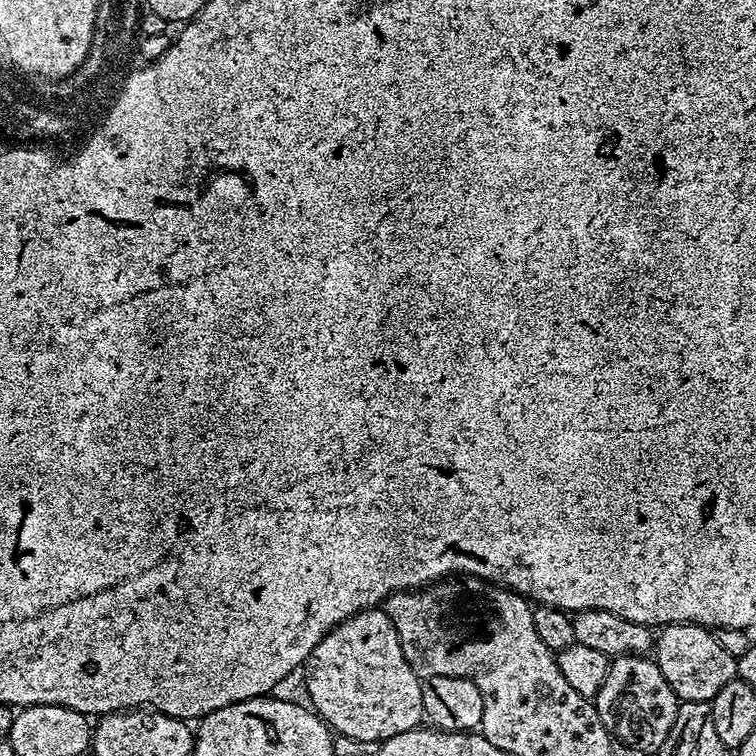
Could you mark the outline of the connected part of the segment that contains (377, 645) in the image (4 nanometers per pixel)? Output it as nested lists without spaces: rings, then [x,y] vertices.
[[[379,607],[354,614],[326,633],[308,655],[307,668],[311,707],[333,733],[362,742],[383,742],[394,738],[394,734],[406,734],[411,728],[421,727],[424,720],[421,677],[406,662],[398,630],[394,630],[394,622]]]

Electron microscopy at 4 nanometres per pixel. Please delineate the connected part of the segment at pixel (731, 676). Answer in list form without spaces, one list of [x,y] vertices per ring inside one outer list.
[[[700,624],[663,625],[654,640],[654,659],[662,678],[670,682],[670,690],[682,702],[711,702],[726,682],[737,679],[736,657],[722,650],[713,629]]]

